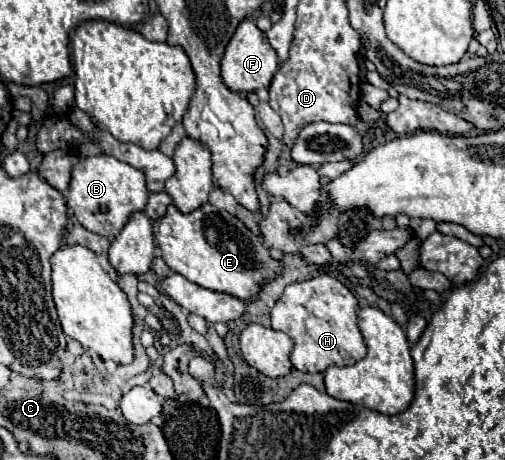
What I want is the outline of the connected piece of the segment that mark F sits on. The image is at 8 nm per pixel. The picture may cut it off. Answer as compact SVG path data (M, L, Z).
M244 19L234 37L230 39L226 53L222 57L222 81L230 91L248 95L258 89L266 89L278 69L278 57L276 51L270 47L266 33L262 33L252 19Z

